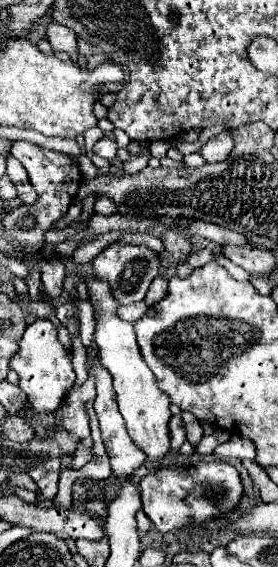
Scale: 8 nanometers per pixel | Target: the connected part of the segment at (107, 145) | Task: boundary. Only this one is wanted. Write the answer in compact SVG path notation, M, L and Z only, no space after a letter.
M100 139L96 145L94 145L94 153L100 155L100 157L106 157L106 159L114 159L116 157L116 141L114 139Z

